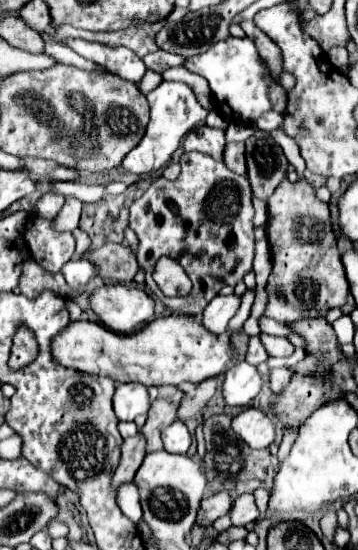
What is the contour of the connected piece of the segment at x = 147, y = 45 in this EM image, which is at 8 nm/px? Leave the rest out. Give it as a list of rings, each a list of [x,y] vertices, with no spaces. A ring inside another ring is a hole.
[[[166,21],[146,23],[146,25],[138,25],[138,27],[128,27],[128,29],[122,29],[116,33],[94,33],[94,31],[84,31],[84,29],[74,29],[70,25],[64,25],[56,31],[52,31],[52,35],[60,41],[66,37],[80,37],[80,39],[98,41],[104,45],[124,45],[124,47],[132,49],[138,57],[144,57],[146,53],[158,51],[154,37],[164,25],[166,25]]]

